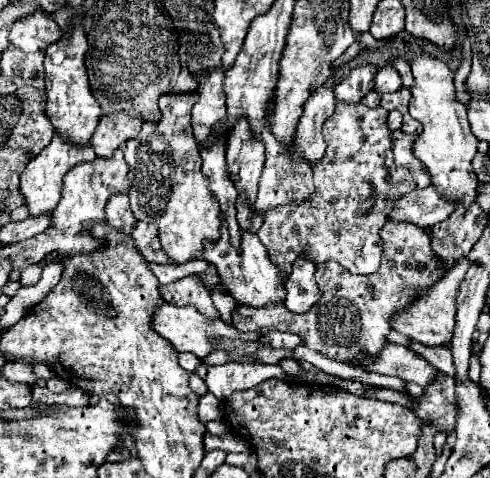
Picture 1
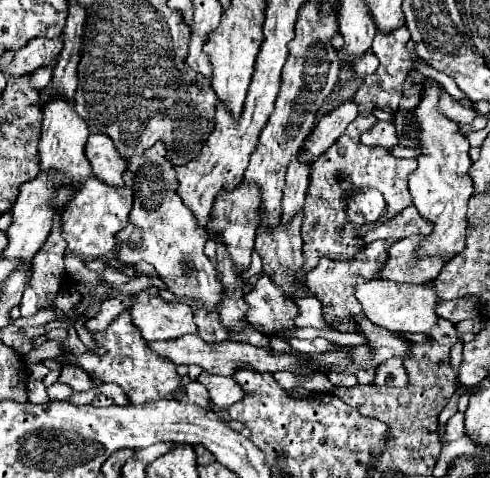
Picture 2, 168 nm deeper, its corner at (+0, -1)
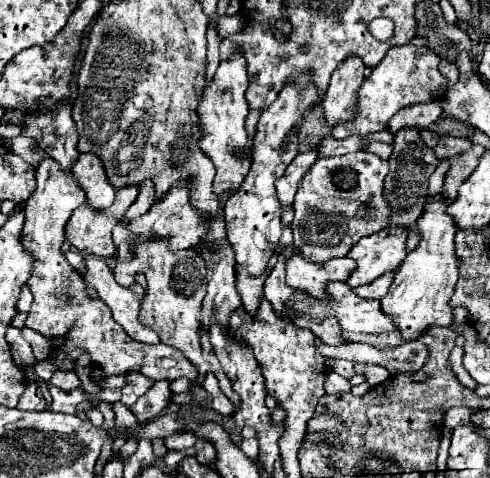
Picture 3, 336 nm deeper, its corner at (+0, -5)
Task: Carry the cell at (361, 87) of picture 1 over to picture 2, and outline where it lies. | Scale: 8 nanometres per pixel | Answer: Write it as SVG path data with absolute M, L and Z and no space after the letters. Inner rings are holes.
M345 101L341 103L337 109L325 113L321 117L321 121L317 123L317 127L313 129L313 133L307 139L305 145L305 153L303 153L303 161L313 161L317 159L321 153L325 153L325 149L329 145L333 145L333 141L337 141L337 137L345 131L345 127L359 115L359 105L355 101Z

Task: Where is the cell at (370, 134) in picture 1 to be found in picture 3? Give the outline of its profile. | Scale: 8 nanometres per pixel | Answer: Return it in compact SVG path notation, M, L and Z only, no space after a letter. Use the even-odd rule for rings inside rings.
M347 153L341 157L317 159L301 185L293 203L293 241L307 261L329 261L345 257L355 241L377 233L389 223L389 207L381 197L389 163L373 153Z

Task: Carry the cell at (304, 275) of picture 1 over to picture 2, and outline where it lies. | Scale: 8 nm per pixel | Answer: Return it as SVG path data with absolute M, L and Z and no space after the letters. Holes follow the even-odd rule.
M307 295L303 299L293 299L293 301L299 307L299 315L295 317L297 327L315 327L315 329L325 327L322 316L322 303L317 297Z

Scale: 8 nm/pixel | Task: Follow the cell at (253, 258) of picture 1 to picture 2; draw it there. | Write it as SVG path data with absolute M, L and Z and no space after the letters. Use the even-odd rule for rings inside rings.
M261 273L253 291L245 295L245 301L249 307L245 315L247 321L263 329L267 335L275 329L295 327L293 317L297 315L297 305L281 293L281 287L277 287L267 273Z

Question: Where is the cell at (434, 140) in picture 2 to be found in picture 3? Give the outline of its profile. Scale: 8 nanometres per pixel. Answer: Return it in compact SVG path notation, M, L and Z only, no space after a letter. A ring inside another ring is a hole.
M435 195L427 201L423 217L411 225L411 229L421 233L421 241L413 253L409 253L399 267L389 293L381 299L383 313L393 321L403 341L415 341L429 327L447 327L455 333L463 333L463 327L457 327L453 321L453 309L449 299L457 283L457 257L455 257L455 225L445 213L447 203L443 195Z

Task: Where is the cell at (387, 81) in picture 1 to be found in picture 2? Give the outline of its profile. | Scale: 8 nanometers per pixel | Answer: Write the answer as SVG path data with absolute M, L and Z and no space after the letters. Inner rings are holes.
M405 25L397 27L393 33L381 33L381 29L377 29L375 39L373 39L373 53L379 57L381 65L373 75L367 75L363 79L363 85L357 89L353 101L357 101L361 105L361 111L371 111L373 107L379 107L383 111L395 113L401 101L401 85L407 77L407 73L413 69L413 61L417 59L417 55L413 51L405 49L405 43L409 41L409 31Z

